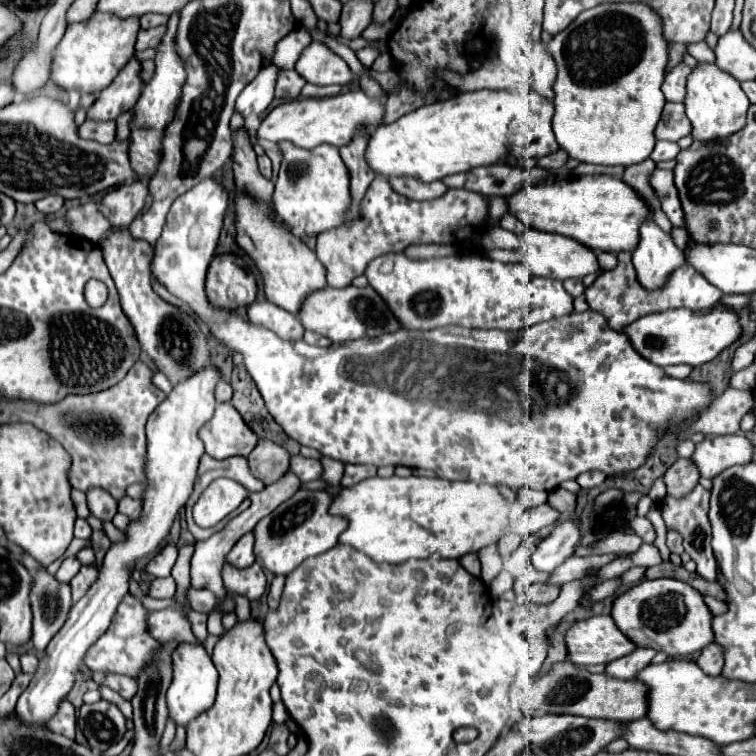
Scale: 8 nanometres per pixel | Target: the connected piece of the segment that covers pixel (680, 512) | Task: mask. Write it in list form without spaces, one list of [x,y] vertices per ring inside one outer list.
[[[698,485],[690,495],[686,495],[684,499],[674,499],[674,497],[664,497],[662,499],[662,517],[666,521],[668,527],[676,529],[684,535],[684,551],[692,557],[692,561],[696,561],[696,573],[702,575],[708,581],[716,581],[718,579],[718,567],[716,567],[716,559],[712,555],[712,547],[710,547],[710,521],[708,521],[708,501],[710,501],[710,491],[704,489],[702,485]]]

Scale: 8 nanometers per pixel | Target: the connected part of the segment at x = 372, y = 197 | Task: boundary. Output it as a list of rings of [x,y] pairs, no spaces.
[[[376,177],[362,201],[360,217],[354,223],[348,223],[324,231],[318,235],[318,259],[328,271],[330,287],[346,287],[354,277],[362,275],[366,265],[374,259],[388,253],[400,253],[412,243],[460,243],[470,239],[474,231],[482,229],[484,219],[488,217],[488,199],[480,193],[466,189],[450,189],[446,195],[434,201],[412,201],[398,195],[388,179]]]

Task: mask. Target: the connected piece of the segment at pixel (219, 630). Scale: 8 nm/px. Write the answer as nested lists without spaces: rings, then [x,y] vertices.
[[[213,611],[208,615],[207,629],[209,634],[215,636],[222,636],[225,633],[225,629],[222,626],[222,615],[218,611]]]

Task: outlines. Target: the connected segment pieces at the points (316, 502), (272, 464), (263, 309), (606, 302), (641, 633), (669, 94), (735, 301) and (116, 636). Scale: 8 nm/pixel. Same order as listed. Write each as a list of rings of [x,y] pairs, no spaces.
[[[296,491],[292,499],[278,505],[268,517],[264,517],[254,529],[254,555],[264,569],[274,575],[290,575],[308,557],[320,555],[338,543],[340,533],[346,529],[346,521],[328,513],[332,495],[326,491]]]
[[[258,441],[258,445],[248,455],[248,465],[252,475],[256,475],[264,485],[276,483],[288,473],[288,451],[272,441]]]
[[[254,301],[248,307],[248,319],[252,319],[252,323],[256,325],[262,325],[274,331],[282,339],[296,341],[296,339],[302,339],[302,333],[304,333],[302,323],[294,315],[276,307],[270,301]]]
[[[620,253],[618,255],[618,267],[610,269],[610,271],[602,271],[596,281],[586,289],[586,299],[590,309],[604,313],[604,317],[608,319],[608,323],[614,329],[622,329],[626,323],[632,323],[648,313],[660,313],[660,311],[668,311],[668,309],[676,309],[676,307],[686,307],[692,311],[702,311],[702,309],[710,309],[712,305],[716,305],[722,299],[722,293],[712,287],[694,267],[680,267],[678,271],[674,271],[666,283],[664,289],[658,291],[644,291],[640,285],[636,285],[636,277],[634,277],[634,267],[630,261],[630,253]]]
[[[654,579],[634,585],[612,607],[612,619],[636,647],[650,647],[670,657],[688,657],[714,643],[712,617],[704,595],[678,579]]]
[[[678,63],[674,69],[670,69],[664,77],[664,97],[666,101],[682,101],[686,95],[686,75],[690,73],[690,67],[684,63]]]
[[[728,295],[722,299],[722,303],[732,309],[742,309],[742,307],[750,305],[750,295]]]
[[[126,595],[124,601],[120,603],[118,611],[116,611],[112,627],[88,649],[88,653],[84,657],[84,663],[90,669],[102,669],[102,671],[124,673],[124,675],[136,677],[138,671],[144,667],[144,663],[148,663],[156,645],[160,645],[156,639],[152,639],[148,635],[146,619],[144,619],[146,615],[148,615],[148,611],[142,607],[142,603],[138,599],[134,599],[132,595]]]

